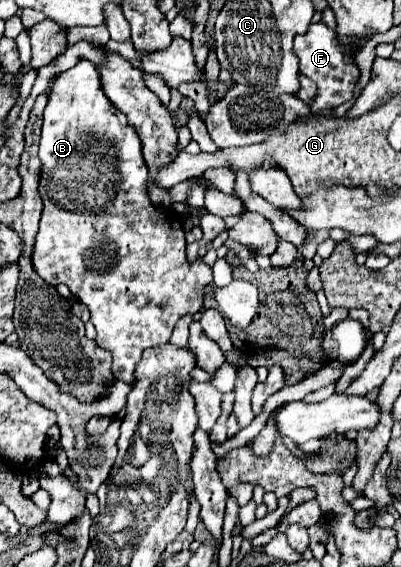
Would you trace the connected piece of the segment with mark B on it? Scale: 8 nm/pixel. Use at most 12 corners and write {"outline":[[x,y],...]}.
{"outline":[[96,64],[62,72],[32,266],[112,372],[202,308],[212,270],[146,194]]}

